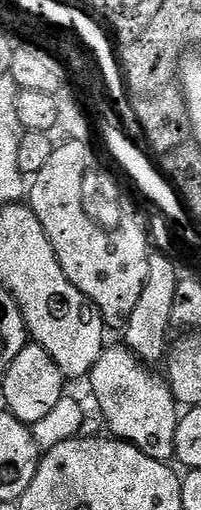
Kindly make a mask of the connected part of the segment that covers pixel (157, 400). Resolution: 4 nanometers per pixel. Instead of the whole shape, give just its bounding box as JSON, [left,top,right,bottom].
[87,347,179,463]

